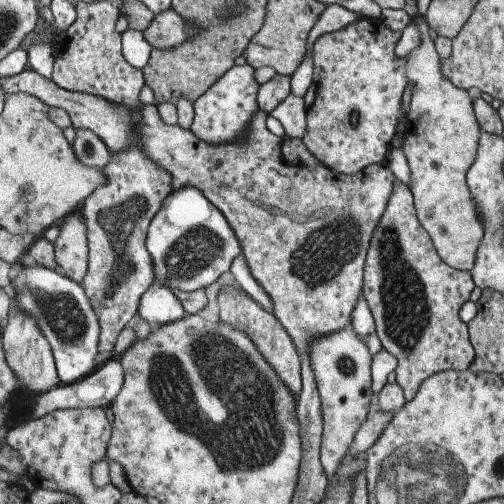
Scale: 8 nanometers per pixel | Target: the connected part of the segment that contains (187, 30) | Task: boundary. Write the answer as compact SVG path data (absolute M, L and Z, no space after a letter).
M170 8L155 15L143 35L153 49L171 49L186 43L198 32L199 26L196 23L187 21Z

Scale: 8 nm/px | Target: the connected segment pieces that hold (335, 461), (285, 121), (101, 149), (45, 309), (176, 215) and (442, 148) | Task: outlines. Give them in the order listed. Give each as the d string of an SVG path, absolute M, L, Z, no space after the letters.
M350 325L345 329L312 339L308 343L307 353L321 400L323 435L319 457L329 480L328 487L331 488L337 477L337 466L346 456L358 429L369 413L373 394L371 389L373 356L367 344L362 342Z
M288 94L288 96L271 112L276 120L284 127L285 134L295 139L300 139L307 127L306 102L307 97Z
M77 129L71 147L77 159L87 167L104 170L105 166L113 159L106 143L86 129Z
M28 258L20 262L20 265L22 268L9 288L12 299L36 321L40 332L46 337L62 384L82 380L96 370L103 360L97 350L100 325L84 289L80 283Z
M196 187L179 188L164 199L162 208L149 224L145 245L153 260L155 278L162 280L164 285L172 290L183 291L204 289L212 282L216 282L221 274L229 270L232 261L244 252L223 212L220 212L220 209L216 208Z
M424 16L411 19L420 32L420 44L405 58L405 75L412 84L410 110L406 130L403 132L403 151L410 168L409 189L413 194L415 209L420 224L428 232L438 256L448 266L471 272L477 257L477 248L483 239L484 227L477 211L475 200L467 185L467 172L474 162L481 128L473 111L473 101L466 89L459 89L441 71L441 58L435 49L434 35Z

